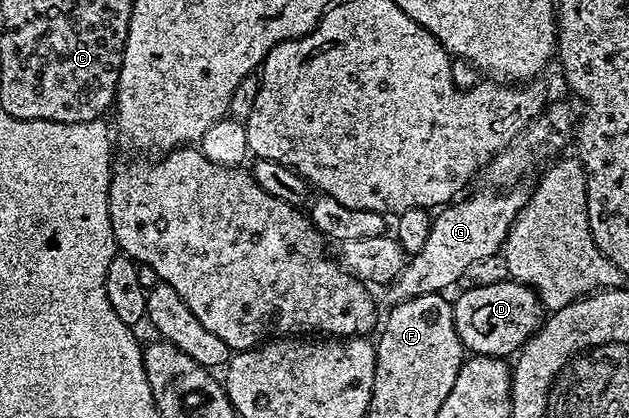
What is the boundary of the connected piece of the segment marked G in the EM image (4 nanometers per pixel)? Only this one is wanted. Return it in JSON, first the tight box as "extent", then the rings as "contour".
{"extent":[383,188,529,308],"contour":[[[484,188],[481,194],[469,193],[437,209],[432,219],[430,236],[426,236],[426,244],[422,244],[417,254],[411,255],[398,277],[389,286],[383,287],[385,307],[391,308],[406,300],[414,300],[414,296],[448,292],[471,266],[495,254],[497,257],[503,251],[510,228],[528,203],[529,191],[514,189],[497,192],[492,188]]]}

